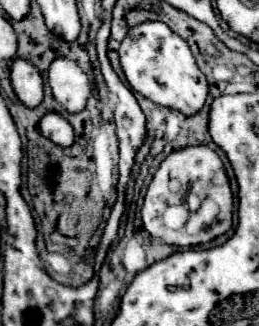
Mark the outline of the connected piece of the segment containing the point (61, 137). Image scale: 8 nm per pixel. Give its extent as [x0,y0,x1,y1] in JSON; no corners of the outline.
[40,113,74,147]

